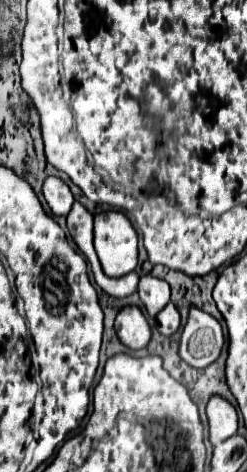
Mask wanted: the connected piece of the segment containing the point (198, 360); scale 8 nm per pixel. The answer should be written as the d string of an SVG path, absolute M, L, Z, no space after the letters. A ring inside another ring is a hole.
M192 307L180 339L180 357L192 367L208 367L224 347L222 325L206 311Z

